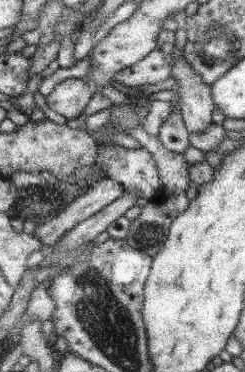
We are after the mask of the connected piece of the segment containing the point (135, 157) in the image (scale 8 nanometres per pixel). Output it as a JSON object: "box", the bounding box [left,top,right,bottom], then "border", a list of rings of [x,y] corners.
{"box":[94,145,161,200],"border":[[[115,145],[115,148],[101,148],[94,164],[104,168],[106,178],[119,181],[125,192],[133,193],[137,198],[150,200],[161,184],[157,163],[143,147],[128,149]]]}

